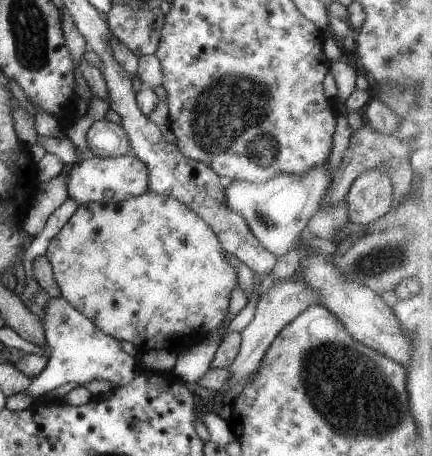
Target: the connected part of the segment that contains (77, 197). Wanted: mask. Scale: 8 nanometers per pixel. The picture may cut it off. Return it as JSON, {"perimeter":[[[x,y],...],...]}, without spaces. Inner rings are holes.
{"perimeter":[[[131,154],[118,157],[95,157],[83,159],[73,164],[67,174],[66,191],[71,198],[82,205],[98,202],[102,205],[127,200],[148,190],[148,172],[145,165]]]}

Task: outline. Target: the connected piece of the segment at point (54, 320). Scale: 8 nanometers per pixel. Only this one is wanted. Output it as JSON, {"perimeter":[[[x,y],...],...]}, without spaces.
{"perimeter":[[[49,297],[40,321],[48,348],[47,362],[43,370],[31,378],[30,385],[25,390],[34,396],[35,402],[49,394],[53,388],[66,382],[83,385],[84,382],[100,378],[120,387],[135,377],[138,370],[136,357],[126,354],[117,339],[103,334],[89,318],[77,312],[64,297]]]}

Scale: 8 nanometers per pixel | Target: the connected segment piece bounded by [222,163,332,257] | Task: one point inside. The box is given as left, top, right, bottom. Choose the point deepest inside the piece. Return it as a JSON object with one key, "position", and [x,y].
{"position":[277,211]}

